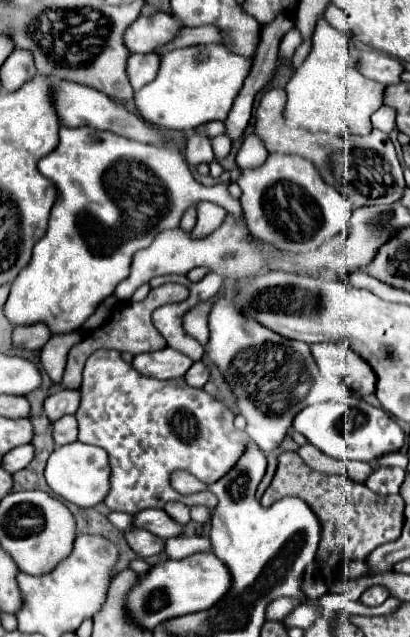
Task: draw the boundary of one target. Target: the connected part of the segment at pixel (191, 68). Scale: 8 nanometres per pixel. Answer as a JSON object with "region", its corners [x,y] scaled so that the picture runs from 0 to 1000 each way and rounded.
{"region":[[[544,69],[427,75],[427,82],[407,82],[407,88],[398,88],[388,119],[329,144],[329,163],[349,188],[402,204],[466,204],[515,188],[549,188],[563,173],[563,163],[573,160],[573,151],[583,148],[583,138],[593,135],[593,126],[607,119],[607,110],[612,110],[612,94],[563,82]]]}

